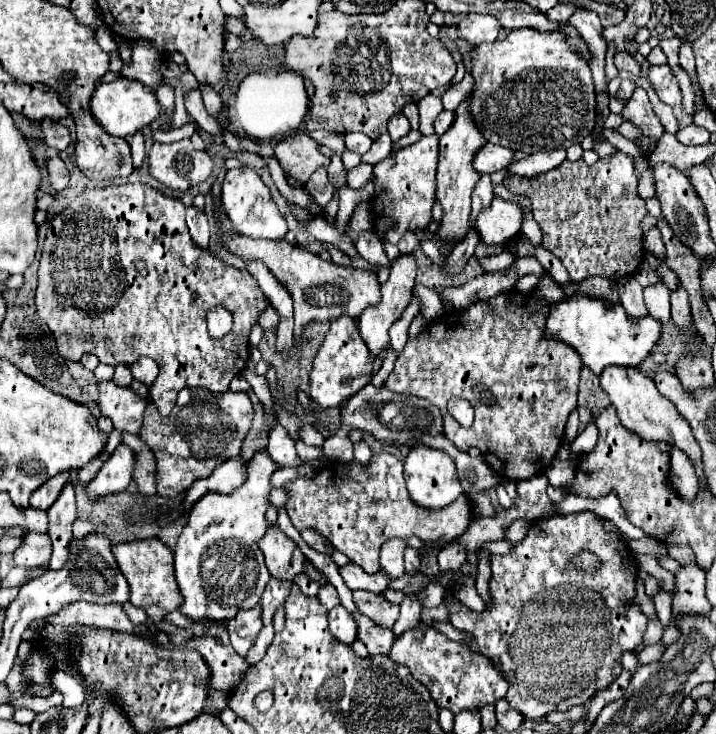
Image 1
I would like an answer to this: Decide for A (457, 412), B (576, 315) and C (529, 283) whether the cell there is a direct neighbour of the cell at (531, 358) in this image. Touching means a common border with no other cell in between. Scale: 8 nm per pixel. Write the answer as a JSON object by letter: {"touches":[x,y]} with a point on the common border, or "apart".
{"A":{"touches":[454,418]},"B":{"touches":[562,340]},"C":{"touches":[525,294]}}

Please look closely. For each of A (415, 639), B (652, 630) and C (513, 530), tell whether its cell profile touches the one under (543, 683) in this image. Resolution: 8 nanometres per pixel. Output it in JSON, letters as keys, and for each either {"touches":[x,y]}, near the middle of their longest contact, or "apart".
{"A":{"touches":[494,664]},"B":{"touches":[643,631]},"C":{"touches":[524,535]}}

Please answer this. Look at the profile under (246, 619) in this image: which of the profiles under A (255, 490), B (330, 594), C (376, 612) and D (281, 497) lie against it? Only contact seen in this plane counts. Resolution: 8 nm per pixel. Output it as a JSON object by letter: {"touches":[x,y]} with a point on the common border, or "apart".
{"A":{"touches":[242,609]},"B":"apart","C":"apart","D":"apart"}

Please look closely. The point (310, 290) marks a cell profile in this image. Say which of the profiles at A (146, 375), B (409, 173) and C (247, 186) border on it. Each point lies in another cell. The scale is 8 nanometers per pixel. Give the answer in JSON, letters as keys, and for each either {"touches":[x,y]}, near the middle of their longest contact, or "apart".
{"A":"apart","B":"apart","C":{"touches":[258,238]}}

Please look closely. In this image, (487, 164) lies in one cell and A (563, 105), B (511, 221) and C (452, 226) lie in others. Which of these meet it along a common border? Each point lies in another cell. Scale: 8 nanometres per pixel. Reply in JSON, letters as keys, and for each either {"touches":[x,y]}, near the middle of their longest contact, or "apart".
{"A":{"touches":[502,146]},"B":"apart","C":{"touches":[474,158]}}

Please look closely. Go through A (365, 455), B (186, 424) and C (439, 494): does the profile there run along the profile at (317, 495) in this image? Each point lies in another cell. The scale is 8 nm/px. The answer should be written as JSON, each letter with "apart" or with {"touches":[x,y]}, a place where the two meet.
{"A":{"touches":[362,463]},"B":"apart","C":{"touches":[416,502]}}

